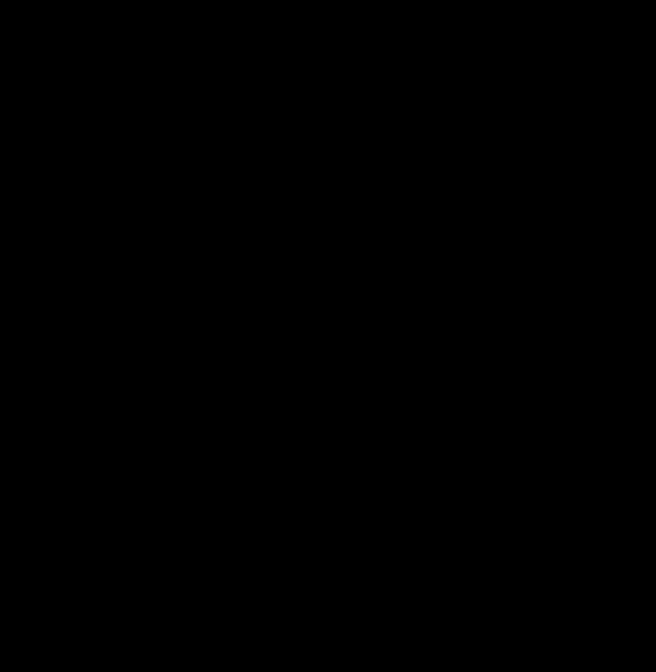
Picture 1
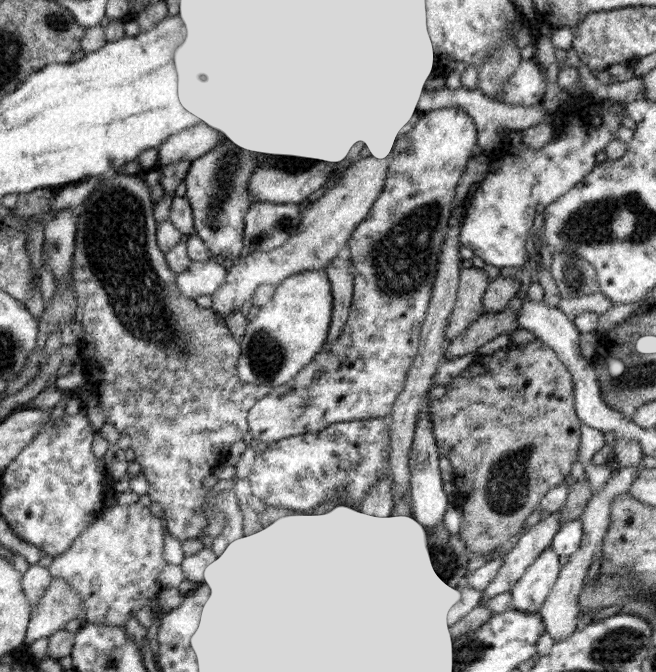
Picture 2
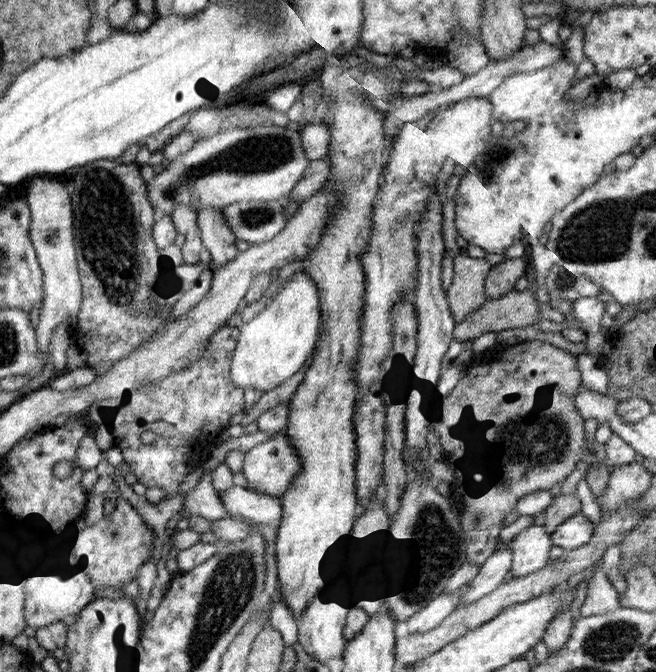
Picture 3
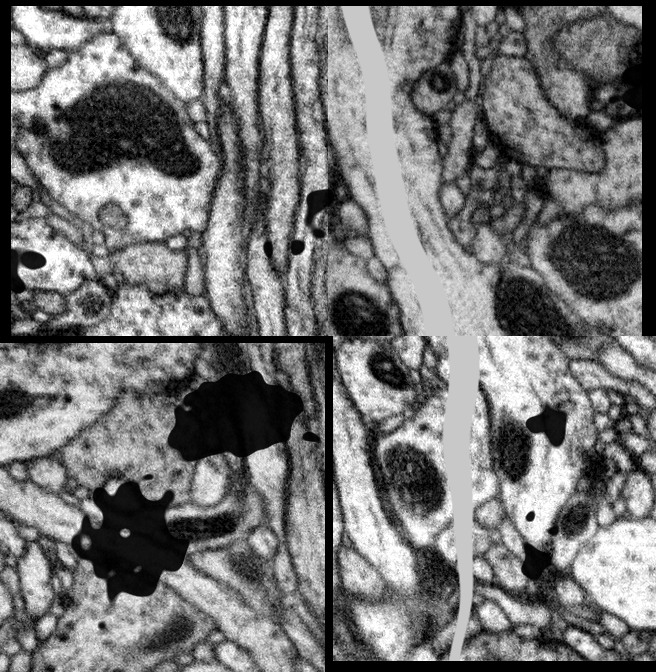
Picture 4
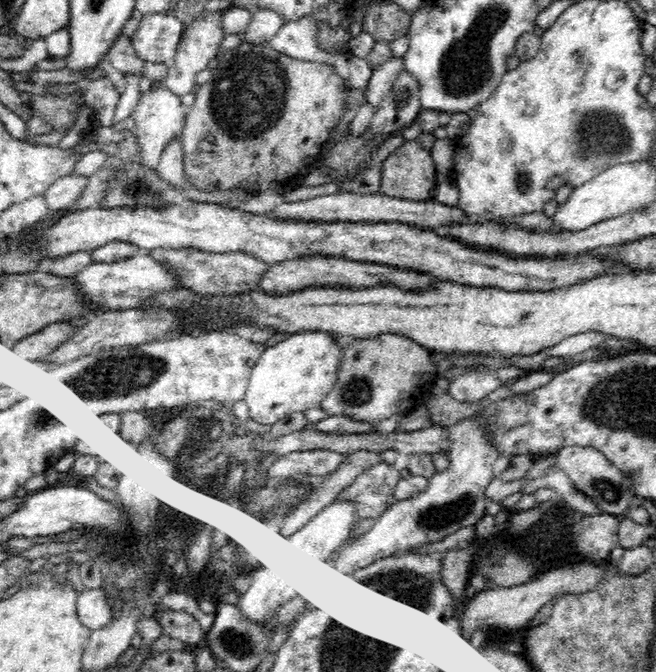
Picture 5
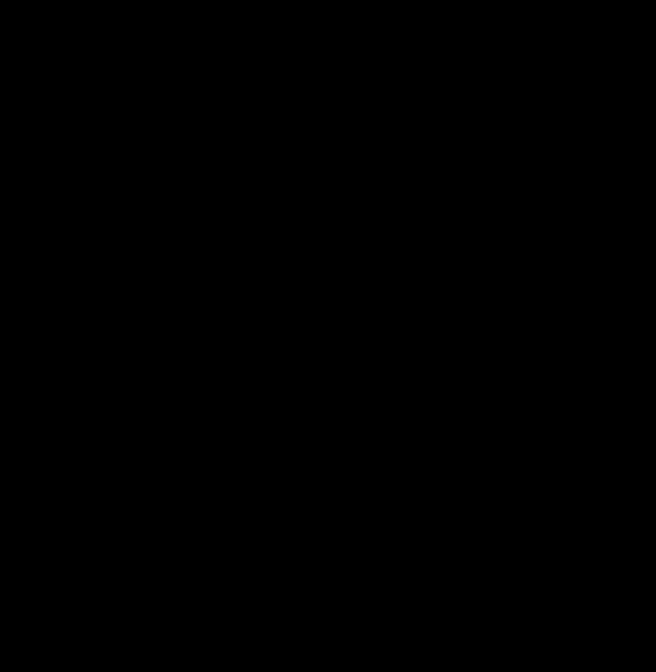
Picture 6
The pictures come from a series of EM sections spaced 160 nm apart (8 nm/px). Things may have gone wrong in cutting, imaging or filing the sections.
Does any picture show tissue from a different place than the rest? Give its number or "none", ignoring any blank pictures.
none

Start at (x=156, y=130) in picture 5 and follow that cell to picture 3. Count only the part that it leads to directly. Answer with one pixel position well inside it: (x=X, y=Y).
(x=530, y=549)

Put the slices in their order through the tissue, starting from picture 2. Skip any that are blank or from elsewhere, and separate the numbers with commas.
2, 3, 5, 4

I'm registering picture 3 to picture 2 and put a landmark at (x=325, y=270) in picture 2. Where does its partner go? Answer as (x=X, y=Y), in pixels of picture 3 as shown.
(x=317, y=263)

